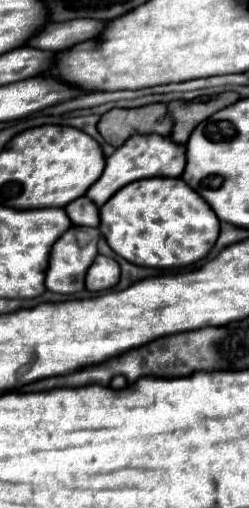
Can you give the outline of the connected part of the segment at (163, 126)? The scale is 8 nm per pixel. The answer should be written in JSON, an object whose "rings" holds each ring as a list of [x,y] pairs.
{"rings":[[[147,104],[141,108],[113,108],[97,124],[103,140],[115,148],[133,134],[169,136],[173,120],[167,116],[167,104]]]}

